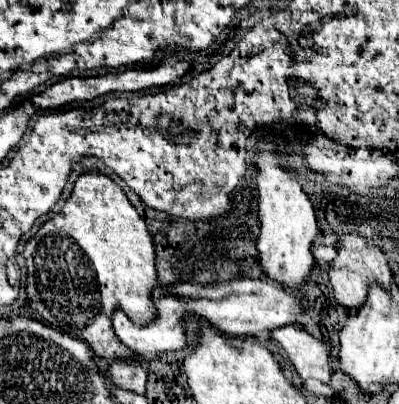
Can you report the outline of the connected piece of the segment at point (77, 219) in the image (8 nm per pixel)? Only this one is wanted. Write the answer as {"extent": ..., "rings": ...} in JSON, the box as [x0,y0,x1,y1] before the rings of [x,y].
{"extent":[22,171,158,359],"rings":[[[98,171],[80,175],[58,217],[52,217],[38,229],[38,233],[26,243],[22,255],[28,265],[26,293],[30,307],[38,311],[50,327],[86,341],[96,357],[136,359],[136,353],[130,353],[124,343],[118,343],[112,329],[112,313],[122,309],[138,325],[148,325],[154,321],[156,307],[152,305],[152,289],[158,285],[156,251],[144,219],[136,213],[124,191],[112,179]]]}

